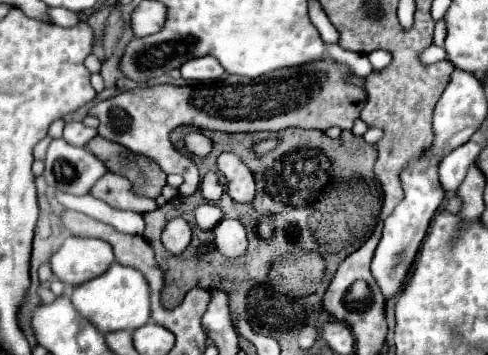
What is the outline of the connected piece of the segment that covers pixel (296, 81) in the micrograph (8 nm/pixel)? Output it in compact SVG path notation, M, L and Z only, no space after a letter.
M318 61L316 65L302 65L302 69L280 69L276 73L268 73L264 77L240 77L240 75L228 75L226 79L208 81L208 83L194 83L194 85L156 85L156 87L136 87L116 93L110 99L104 99L96 103L88 115L100 119L100 135L104 139L116 141L124 145L126 149L134 153L142 153L146 157L156 159L156 163L162 170L170 175L178 173L184 177L184 183L180 187L182 195L194 195L200 185L200 173L198 165L191 157L182 154L172 147L168 135L178 125L196 125L202 129L214 129L214 131L282 131L286 127L304 127L304 129L320 129L326 131L330 127L340 129L352 129L354 119L360 115L364 107L364 93L360 89L352 89L350 85L344 85L344 77L340 73L346 73L346 69L334 61Z

